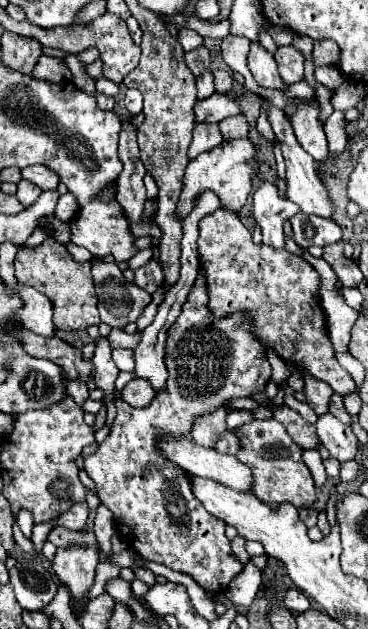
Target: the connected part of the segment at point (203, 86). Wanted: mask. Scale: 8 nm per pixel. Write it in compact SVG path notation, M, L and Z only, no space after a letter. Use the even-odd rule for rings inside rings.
M206 70L202 76L198 76L196 88L198 88L198 98L196 100L204 100L206 96L214 94L214 78L212 78L210 70Z

